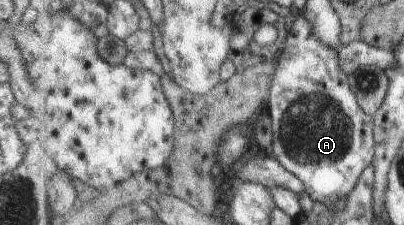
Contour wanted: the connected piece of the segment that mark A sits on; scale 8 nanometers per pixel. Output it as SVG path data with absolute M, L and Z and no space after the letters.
M307 17L294 21L287 48L281 54L281 64L269 98L276 132L276 144L271 154L306 182L307 190L316 200L326 202L331 208L334 208L339 199L349 197L355 192L363 173L374 164L379 151L376 115L363 108L352 85L355 76L343 70L341 59L338 50L319 40Z

